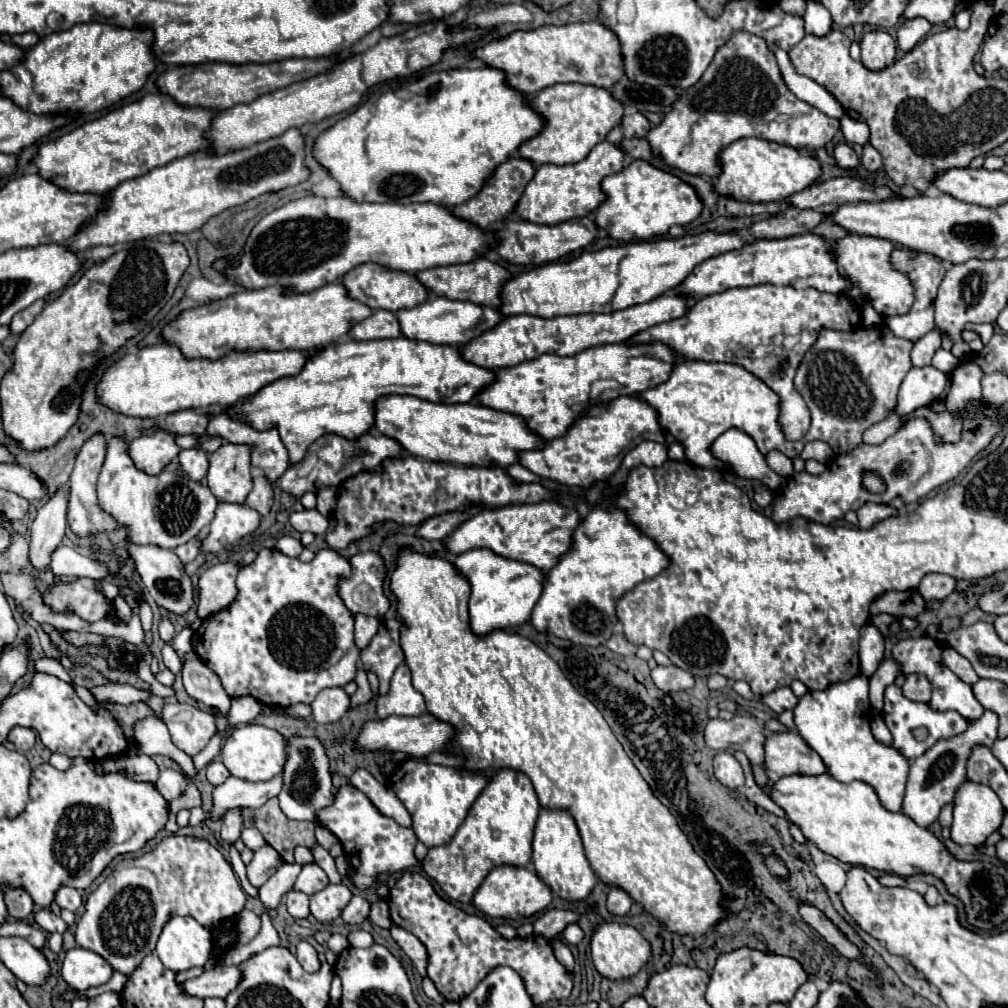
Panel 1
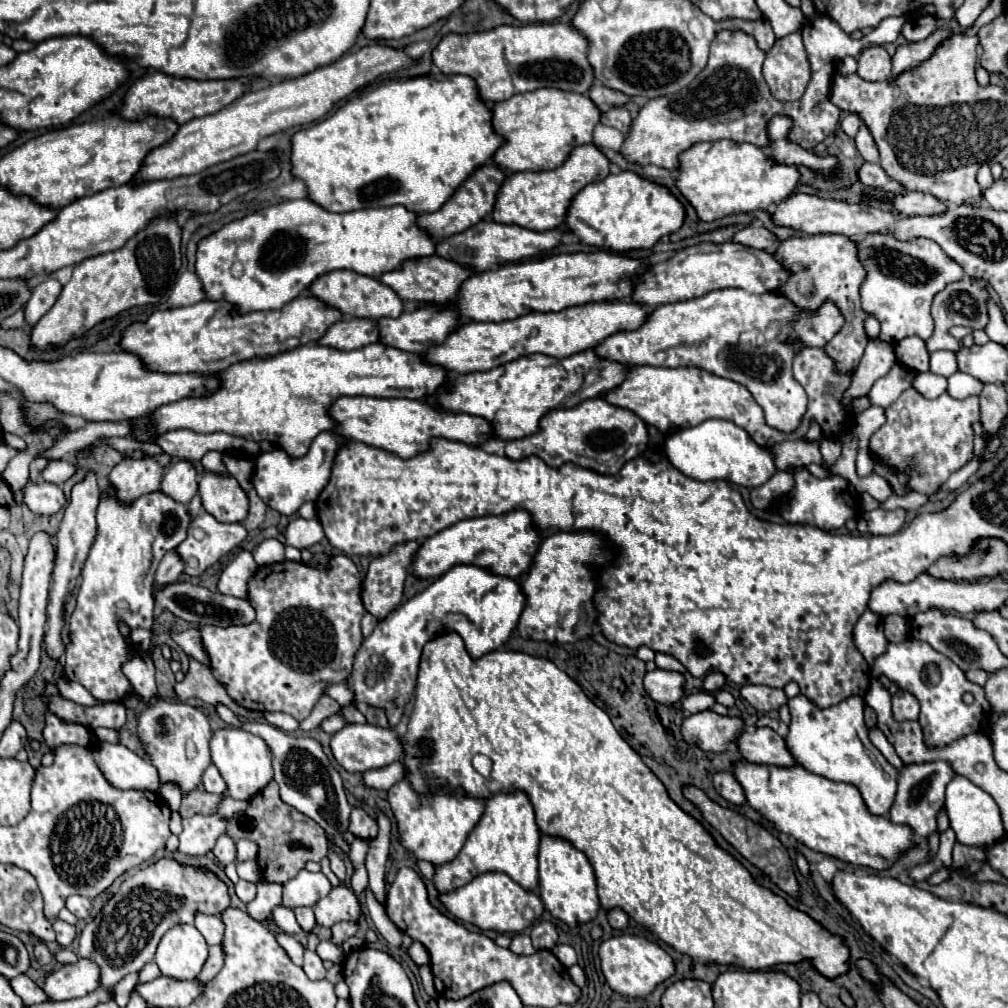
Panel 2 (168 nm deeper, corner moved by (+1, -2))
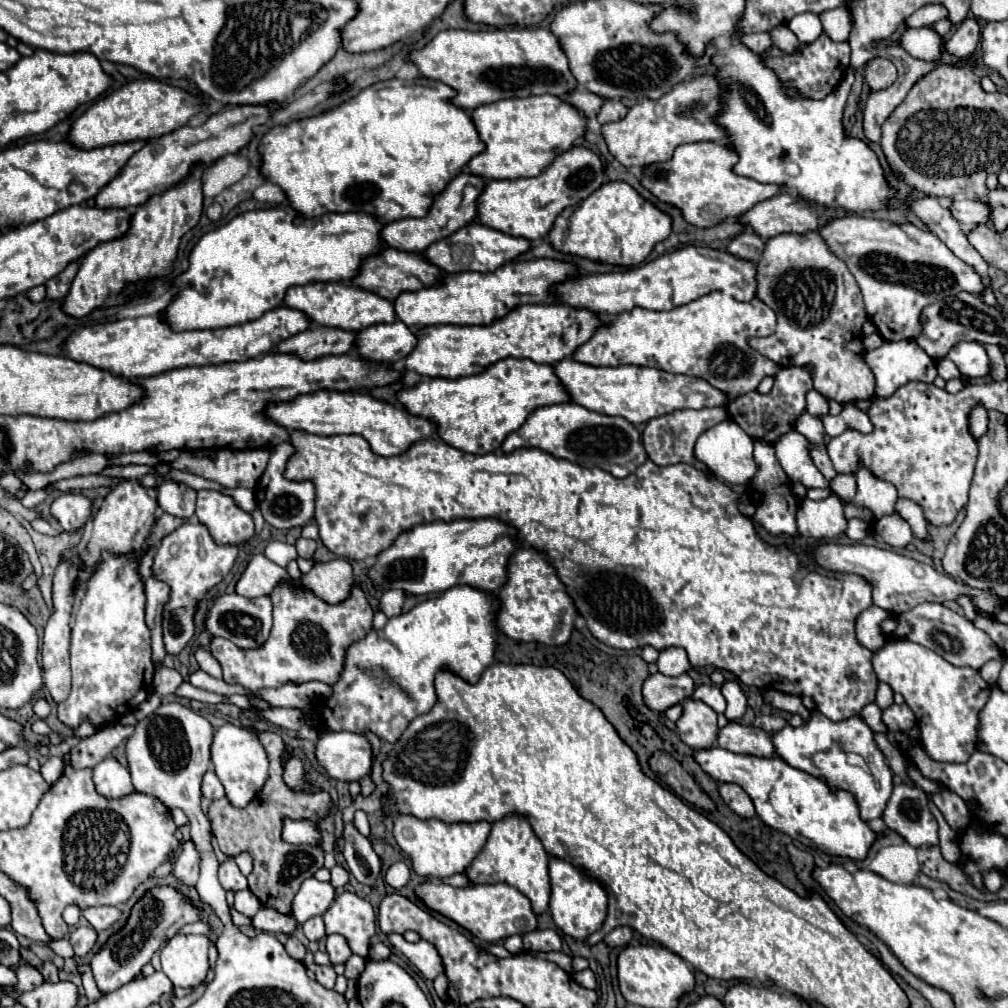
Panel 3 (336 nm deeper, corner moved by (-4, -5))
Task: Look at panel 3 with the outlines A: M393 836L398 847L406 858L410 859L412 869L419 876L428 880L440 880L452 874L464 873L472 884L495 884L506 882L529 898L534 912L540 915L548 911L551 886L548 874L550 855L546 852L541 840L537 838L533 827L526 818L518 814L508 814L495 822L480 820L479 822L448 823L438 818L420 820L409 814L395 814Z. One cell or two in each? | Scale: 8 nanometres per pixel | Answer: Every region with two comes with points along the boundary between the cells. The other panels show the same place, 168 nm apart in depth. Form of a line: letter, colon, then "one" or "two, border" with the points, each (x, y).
A: two, border (492, 823), (482, 847), (466, 866), (464, 873)

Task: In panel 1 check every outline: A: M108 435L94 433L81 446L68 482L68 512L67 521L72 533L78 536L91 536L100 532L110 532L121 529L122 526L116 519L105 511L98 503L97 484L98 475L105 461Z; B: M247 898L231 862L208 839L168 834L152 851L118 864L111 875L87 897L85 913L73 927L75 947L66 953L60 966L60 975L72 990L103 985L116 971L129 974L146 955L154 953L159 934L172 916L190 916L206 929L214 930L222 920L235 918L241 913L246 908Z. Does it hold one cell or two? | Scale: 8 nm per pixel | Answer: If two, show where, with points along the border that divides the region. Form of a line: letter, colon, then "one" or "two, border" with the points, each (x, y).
A: one
B: two, border (75, 945), (96, 952), (115, 971)

